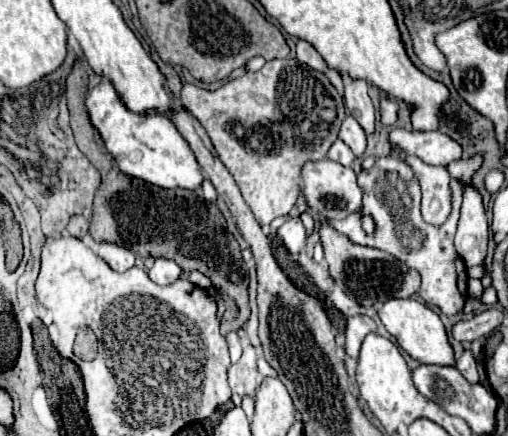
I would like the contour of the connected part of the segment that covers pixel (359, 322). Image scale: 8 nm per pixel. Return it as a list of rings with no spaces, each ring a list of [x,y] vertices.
[[[350,316],[346,324],[346,352],[358,358],[360,344],[368,332],[376,332],[376,322],[368,316]]]

